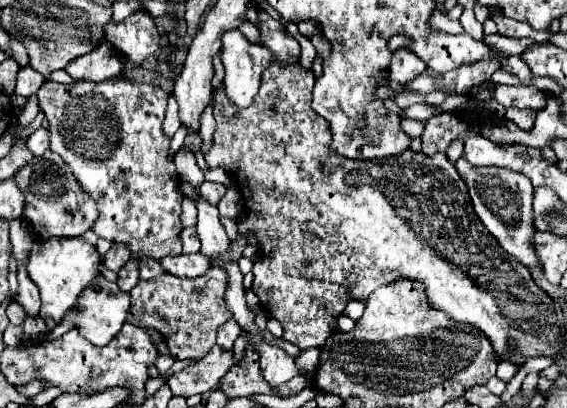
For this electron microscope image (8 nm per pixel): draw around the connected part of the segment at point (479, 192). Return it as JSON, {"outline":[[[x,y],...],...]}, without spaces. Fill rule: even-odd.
{"outline":[[[463,157],[455,163],[455,167],[459,167],[461,177],[467,181],[471,201],[475,205],[475,213],[483,221],[487,231],[499,241],[499,245],[505,251],[519,251],[519,263],[523,263],[529,269],[533,269],[533,267],[541,269],[541,263],[537,259],[535,245],[533,245],[533,235],[537,233],[537,229],[533,225],[535,213],[533,213],[533,185],[531,185],[531,181],[527,181],[527,177],[523,177],[523,173],[521,175],[507,173],[505,169],[495,169],[495,167],[471,169],[463,161]]]}

